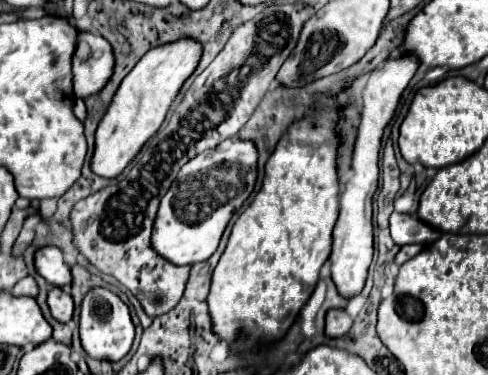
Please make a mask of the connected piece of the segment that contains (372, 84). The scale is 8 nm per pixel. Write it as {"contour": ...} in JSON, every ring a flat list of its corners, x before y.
{"contour":[[390,58,380,68,370,72,366,86,360,92,360,122,358,136,354,144,352,156,352,178,346,182,344,192,340,196,340,218,334,228,334,244,332,244,332,280,338,286,338,292,346,298,360,294,366,282,368,266,372,262,372,198,378,190,378,158,382,146,382,134,394,110,398,106,402,90,408,86,410,78,418,70,416,58]]}

